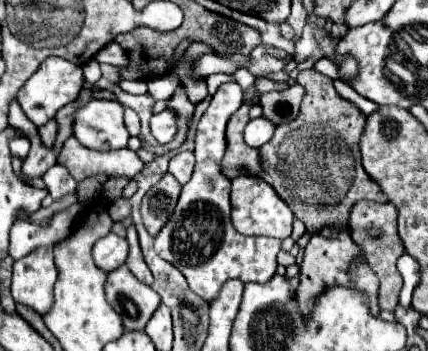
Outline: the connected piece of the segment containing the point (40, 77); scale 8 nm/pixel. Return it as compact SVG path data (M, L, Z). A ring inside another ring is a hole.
M51 56L39 66L39 70L17 92L17 102L23 108L25 116L39 128L39 126L47 124L49 120L53 120L59 108L75 102L79 92L81 92L81 88L83 88L81 66L77 66L73 62L67 62L63 58L53 58Z

